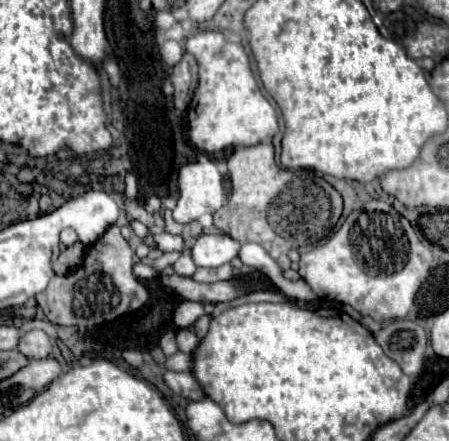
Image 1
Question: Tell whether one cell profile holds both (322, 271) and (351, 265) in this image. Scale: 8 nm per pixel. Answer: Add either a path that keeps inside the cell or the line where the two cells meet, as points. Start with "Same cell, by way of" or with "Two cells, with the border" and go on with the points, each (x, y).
Same cell, by way of (327, 276)

